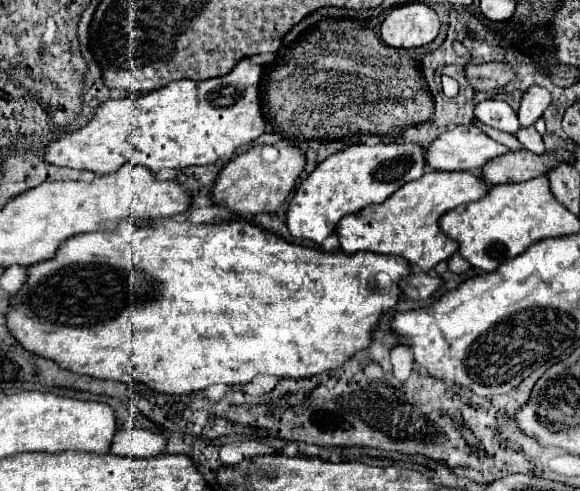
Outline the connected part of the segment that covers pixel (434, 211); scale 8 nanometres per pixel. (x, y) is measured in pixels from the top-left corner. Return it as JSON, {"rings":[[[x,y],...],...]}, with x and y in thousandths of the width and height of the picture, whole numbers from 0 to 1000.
{"rings":[[[734,348],[724,365],[700,373],[662,413],[628,422],[614,438],[597,438],[579,458],[586,511],[597,519],[617,511],[641,511],[659,519],[683,519],[700,527],[710,544],[741,552],[755,536],[772,532],[786,511],[786,491],[772,487],[755,462],[755,446],[766,430],[800,413],[824,409],[841,393],[841,381],[824,356],[814,352],[776,352],[776,348]]]}

